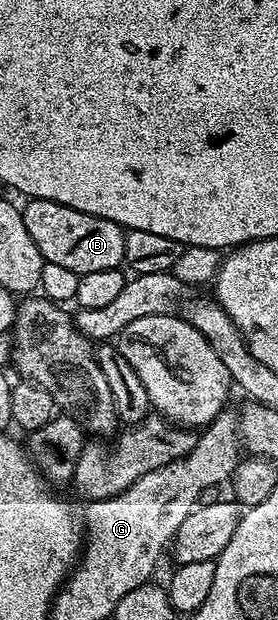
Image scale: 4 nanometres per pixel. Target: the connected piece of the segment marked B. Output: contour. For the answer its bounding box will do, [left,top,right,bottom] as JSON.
[21,198,126,274]

